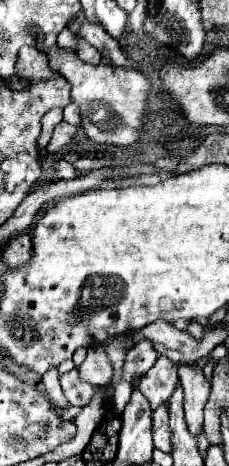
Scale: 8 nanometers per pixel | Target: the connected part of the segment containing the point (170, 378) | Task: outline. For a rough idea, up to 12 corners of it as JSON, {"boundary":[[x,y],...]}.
{"boundary":[[159,355],[139,379],[151,409],[165,403],[177,385],[177,367]]}

